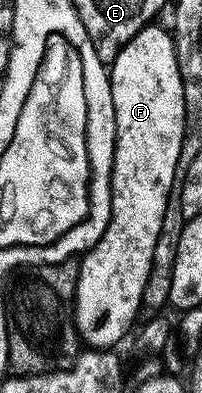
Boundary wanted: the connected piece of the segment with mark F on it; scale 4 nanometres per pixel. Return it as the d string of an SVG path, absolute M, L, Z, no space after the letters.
M151 22L145 28L141 28L137 34L116 54L113 64L109 65L110 89L112 90L112 106L114 107L114 165L110 175L110 221L94 248L90 248L81 257L78 265L78 285L74 295L74 324L78 327L79 337L91 348L113 349L126 336L130 327L135 327L134 319L142 308L142 295L144 294L144 282L148 282L148 274L152 270L152 258L156 250L156 238L160 238L160 226L164 222L164 210L170 203L170 194L175 191L176 177L179 175L178 159L180 158L180 146L184 142L186 133L186 111L184 110L184 86L180 86L180 70L176 66L176 50L174 49L174 37L169 31L157 28L157 23Z

